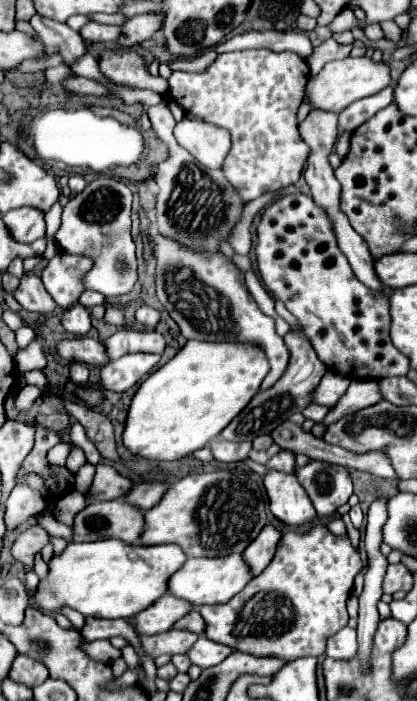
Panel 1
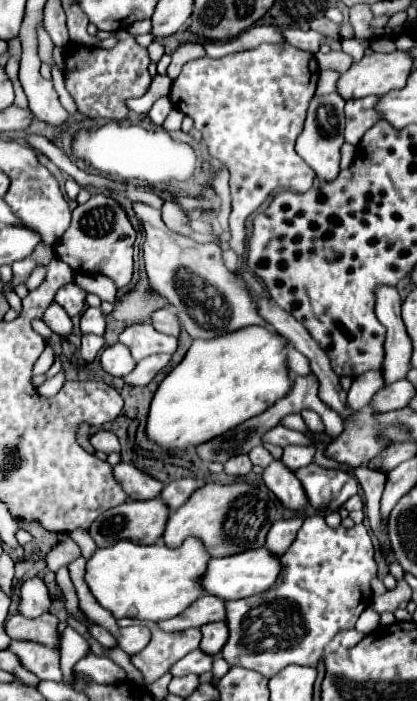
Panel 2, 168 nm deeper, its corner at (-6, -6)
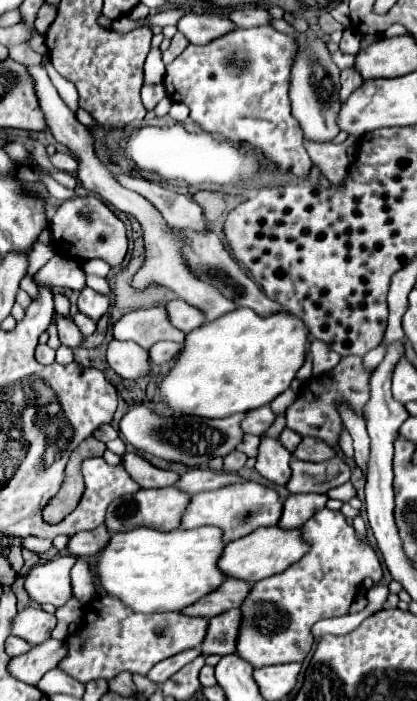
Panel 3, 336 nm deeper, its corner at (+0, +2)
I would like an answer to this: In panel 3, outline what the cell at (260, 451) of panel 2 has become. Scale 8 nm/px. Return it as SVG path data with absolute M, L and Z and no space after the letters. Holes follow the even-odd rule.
M246 434L246 436L244 436L244 440L242 440L242 444L238 446L238 450L240 450L240 452L244 452L246 456L256 458L256 456L258 456L258 444L260 444L260 438L258 438L258 436Z

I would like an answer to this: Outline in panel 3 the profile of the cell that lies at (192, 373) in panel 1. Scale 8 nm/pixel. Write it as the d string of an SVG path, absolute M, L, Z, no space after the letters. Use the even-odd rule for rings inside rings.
M236 308L186 334L180 356L158 384L160 398L174 414L200 418L226 418L266 406L290 388L304 362L308 336L302 320L290 312L260 318L250 308Z

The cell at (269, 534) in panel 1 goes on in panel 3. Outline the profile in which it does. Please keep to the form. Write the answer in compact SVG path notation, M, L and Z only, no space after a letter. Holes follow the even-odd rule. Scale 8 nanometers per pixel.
M290 494L284 500L282 516L278 526L280 528L300 528L310 516L324 508L328 496L326 494Z

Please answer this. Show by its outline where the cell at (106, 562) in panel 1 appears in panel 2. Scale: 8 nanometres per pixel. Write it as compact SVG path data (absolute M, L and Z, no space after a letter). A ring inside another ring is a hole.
M188 538L178 548L168 548L166 544L134 544L130 540L122 540L118 544L112 544L108 548L98 548L94 556L86 564L86 584L90 586L94 598L114 614L114 618L138 618L138 620L150 620L160 622L178 616L184 612L192 602L202 598L206 592L200 586L200 578L206 572L206 566L210 562L210 554L202 540Z

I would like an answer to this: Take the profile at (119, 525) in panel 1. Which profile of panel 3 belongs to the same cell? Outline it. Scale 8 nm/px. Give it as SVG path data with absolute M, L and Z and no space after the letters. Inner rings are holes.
M174 486L154 488L154 490L138 490L136 494L128 494L128 496L120 496L116 500L112 500L112 504L108 506L106 518L104 518L104 526L108 528L110 534L134 530L134 528L140 528L140 526L162 530L162 532L176 530L188 500L190 500L190 496L186 492L180 492Z

